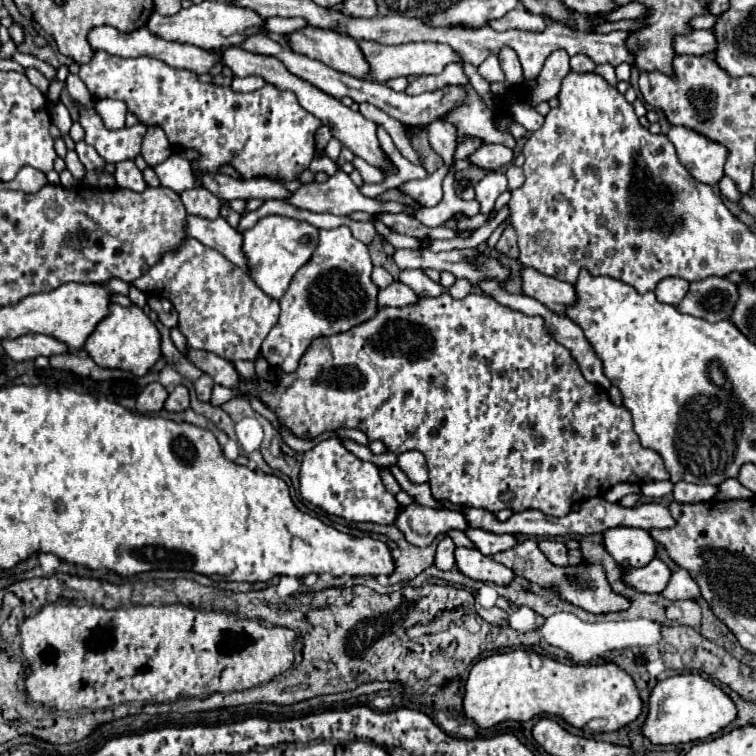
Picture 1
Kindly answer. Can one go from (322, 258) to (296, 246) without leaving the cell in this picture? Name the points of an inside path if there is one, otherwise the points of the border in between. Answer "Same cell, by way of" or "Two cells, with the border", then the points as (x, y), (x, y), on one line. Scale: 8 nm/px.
Two cells, with the border (279, 301), (288, 291), (294, 274), (304, 264), (309, 262), (312, 254), (316, 251), (320, 237), (319, 229)

